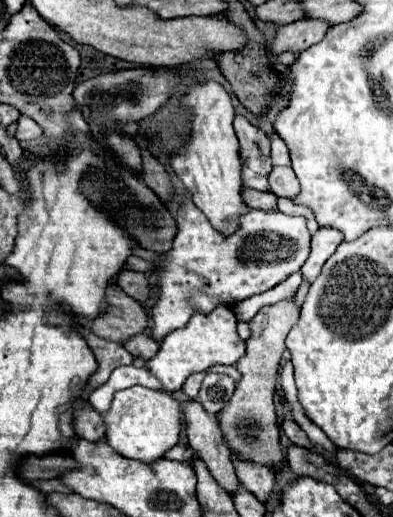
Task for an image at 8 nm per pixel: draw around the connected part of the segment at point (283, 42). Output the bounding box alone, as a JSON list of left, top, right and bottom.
[272,19,328,53]

